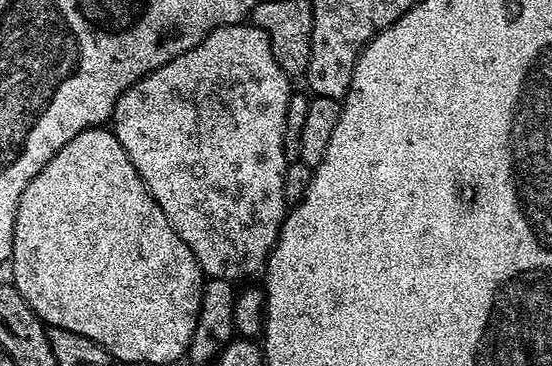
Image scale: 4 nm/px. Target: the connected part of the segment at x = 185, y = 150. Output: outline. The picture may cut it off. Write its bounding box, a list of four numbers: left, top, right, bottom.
[113,24,293,283]

